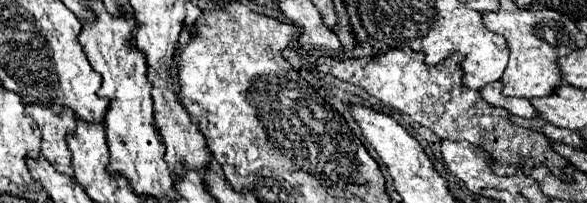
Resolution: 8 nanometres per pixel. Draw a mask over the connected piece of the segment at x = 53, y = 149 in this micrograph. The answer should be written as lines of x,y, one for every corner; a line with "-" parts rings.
25,104
25,108
43,132
41,156
47,158
59,172
73,176
71,152
67,148
65,134
75,130
75,122
71,120
75,114
71,114
71,110
59,110
59,114
55,114
55,110
35,104

